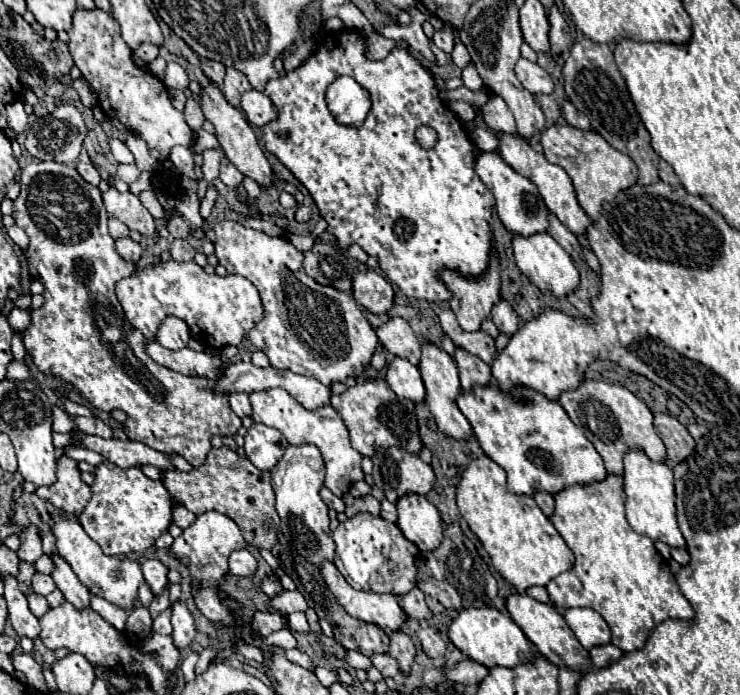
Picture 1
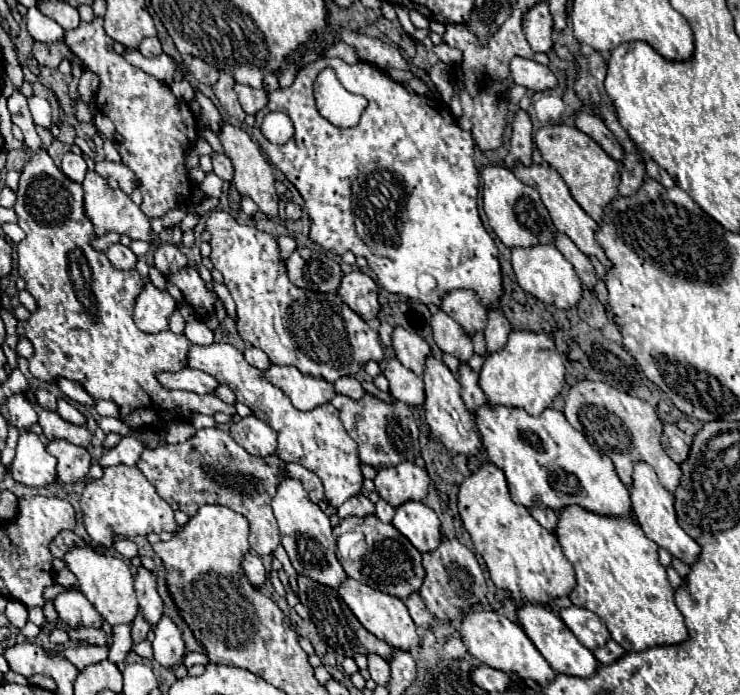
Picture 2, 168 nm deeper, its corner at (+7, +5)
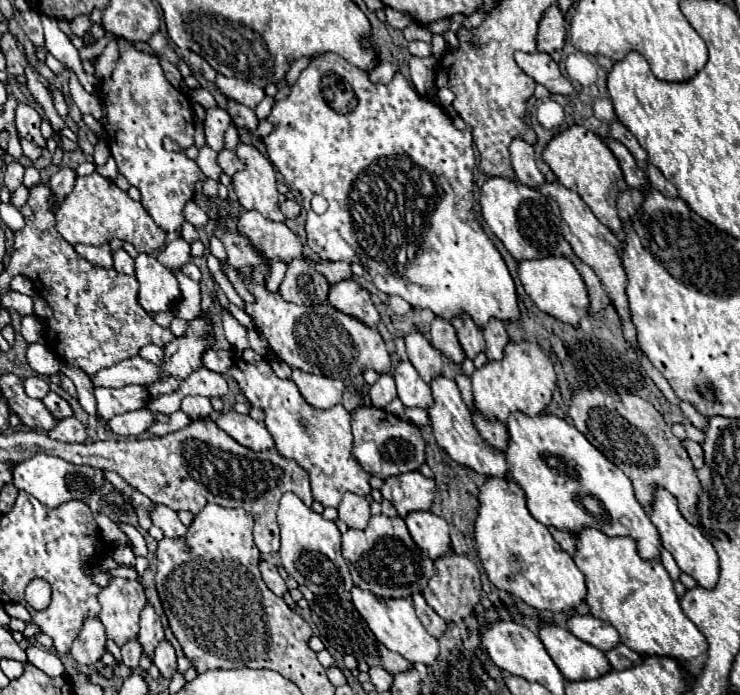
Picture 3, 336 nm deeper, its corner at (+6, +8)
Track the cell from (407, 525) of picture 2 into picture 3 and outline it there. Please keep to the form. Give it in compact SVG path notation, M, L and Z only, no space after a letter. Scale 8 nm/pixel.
M409 512L405 524L411 532L415 544L429 554L431 560L447 554L451 550L447 520L433 512Z

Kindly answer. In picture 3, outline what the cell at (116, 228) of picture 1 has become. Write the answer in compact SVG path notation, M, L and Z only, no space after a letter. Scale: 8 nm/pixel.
M109 242L101 244L101 246L89 246L89 244L77 244L75 252L83 258L87 258L89 262L103 266L103 268L111 268L113 266L113 258L111 258L111 248Z

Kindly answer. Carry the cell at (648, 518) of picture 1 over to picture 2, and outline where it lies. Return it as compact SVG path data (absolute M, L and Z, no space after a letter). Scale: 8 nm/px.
M636 463L636 469L634 469L634 483L628 487L630 489L630 499L632 499L632 511L634 511L634 517L638 521L638 525L642 527L644 535L648 539L652 539L658 547L666 549L672 553L672 557L688 563L688 565L694 565L698 561L698 555L702 551L702 547L690 537L684 533L684 529L678 525L678 519L676 519L676 511L674 511L674 497L672 493L668 493L660 483L658 483L658 477L654 473L654 469L648 465L648 463Z

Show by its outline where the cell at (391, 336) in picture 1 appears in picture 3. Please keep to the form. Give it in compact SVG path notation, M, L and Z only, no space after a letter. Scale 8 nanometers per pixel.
M413 332L405 336L407 346L407 358L419 372L419 376L429 384L433 378L441 376L443 372L443 356L439 350L435 350L421 332Z

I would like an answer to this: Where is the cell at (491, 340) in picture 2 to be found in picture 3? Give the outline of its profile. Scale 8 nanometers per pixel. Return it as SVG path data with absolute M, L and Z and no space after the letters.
M489 320L483 328L483 336L487 340L487 348L485 354L489 360L501 360L503 358L503 348L509 342L507 332L505 332L505 322L503 320Z

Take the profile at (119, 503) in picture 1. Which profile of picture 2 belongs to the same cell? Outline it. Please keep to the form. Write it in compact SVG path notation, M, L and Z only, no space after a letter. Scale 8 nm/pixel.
M106 467L102 479L90 481L86 485L80 499L80 507L84 513L84 525L90 539L104 547L110 547L116 537L178 531L172 507L154 491L154 487L150 487L150 481L138 471L138 467Z

